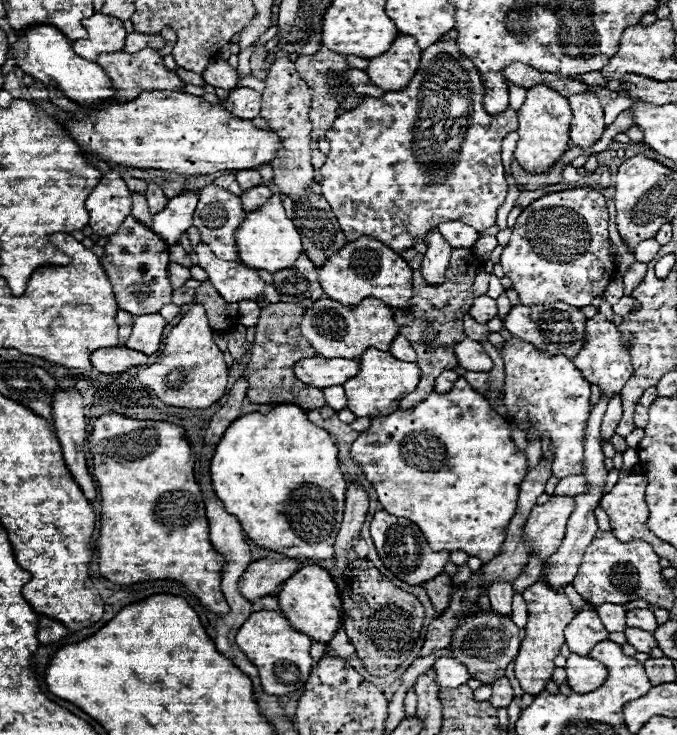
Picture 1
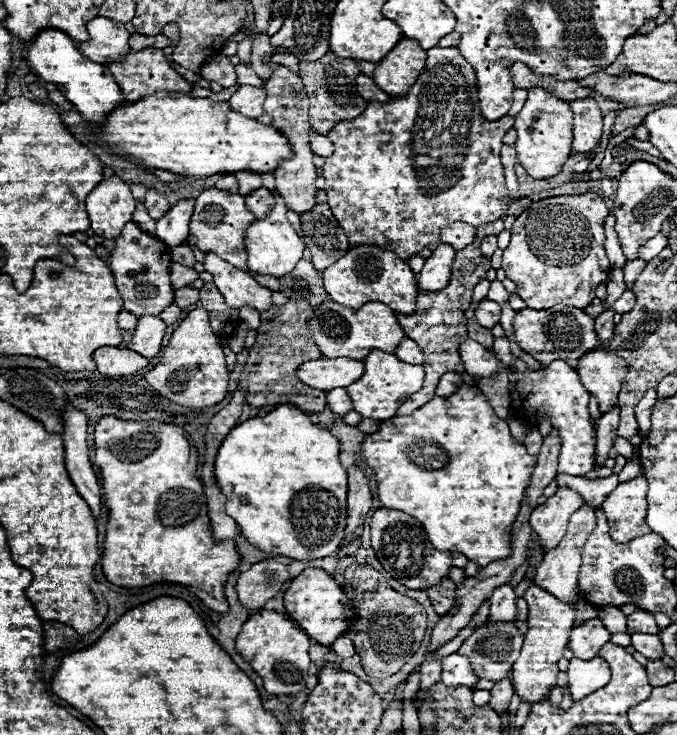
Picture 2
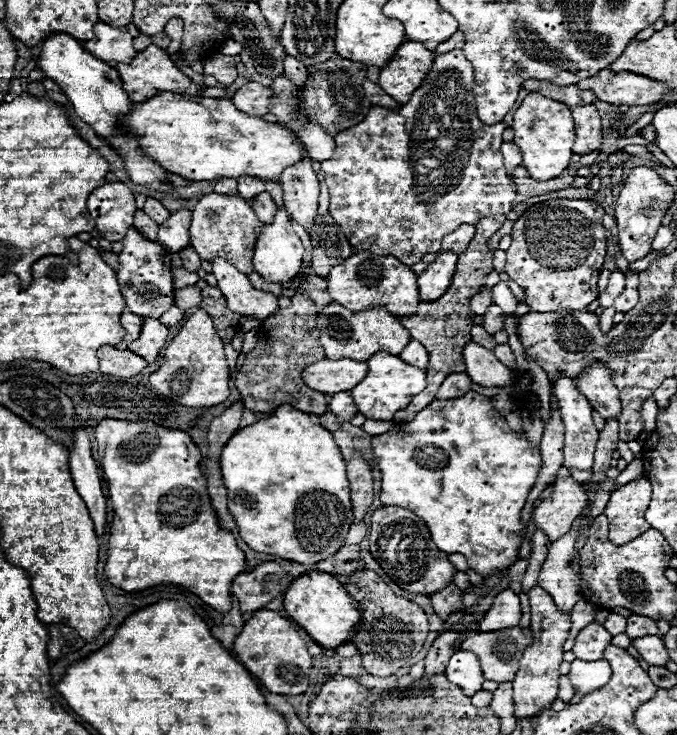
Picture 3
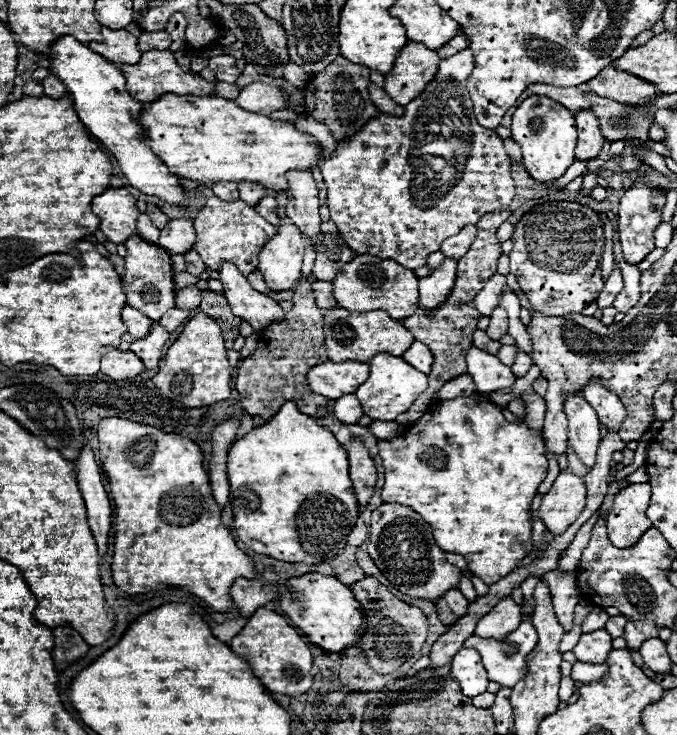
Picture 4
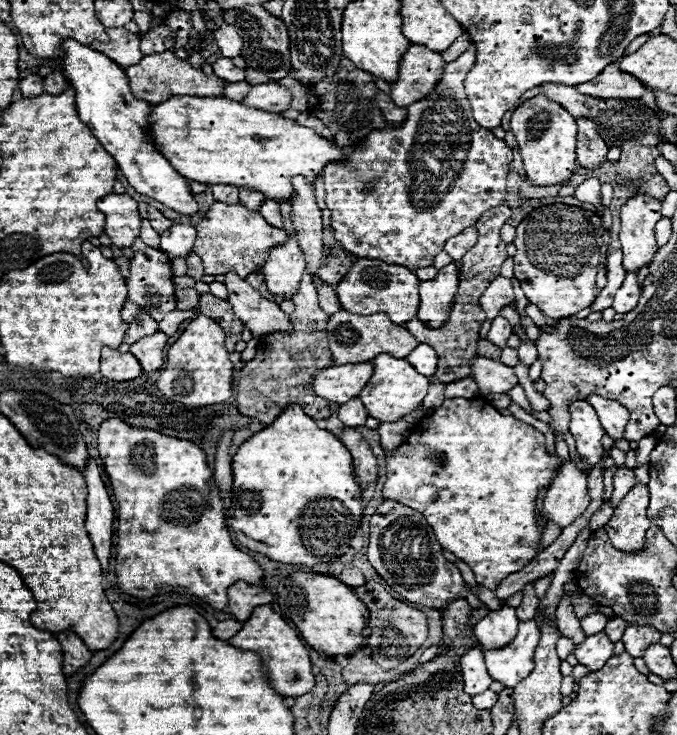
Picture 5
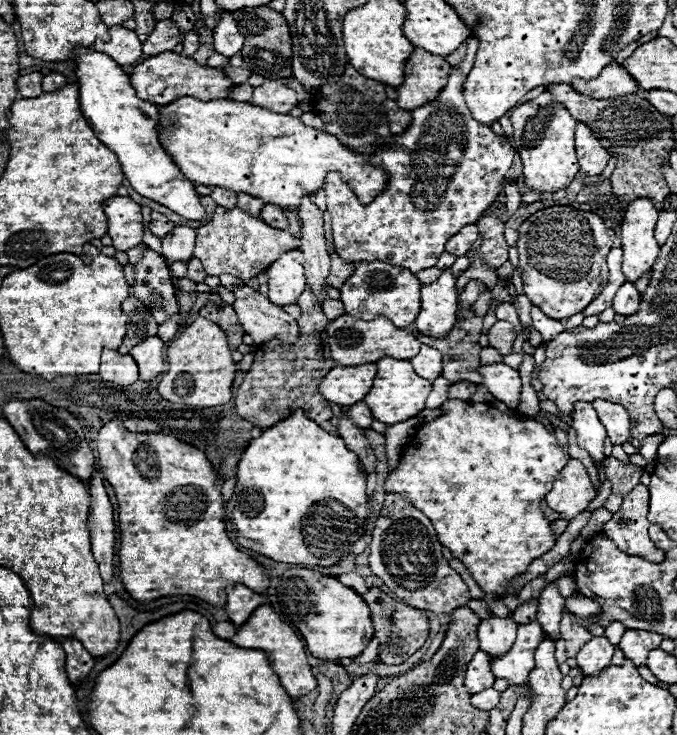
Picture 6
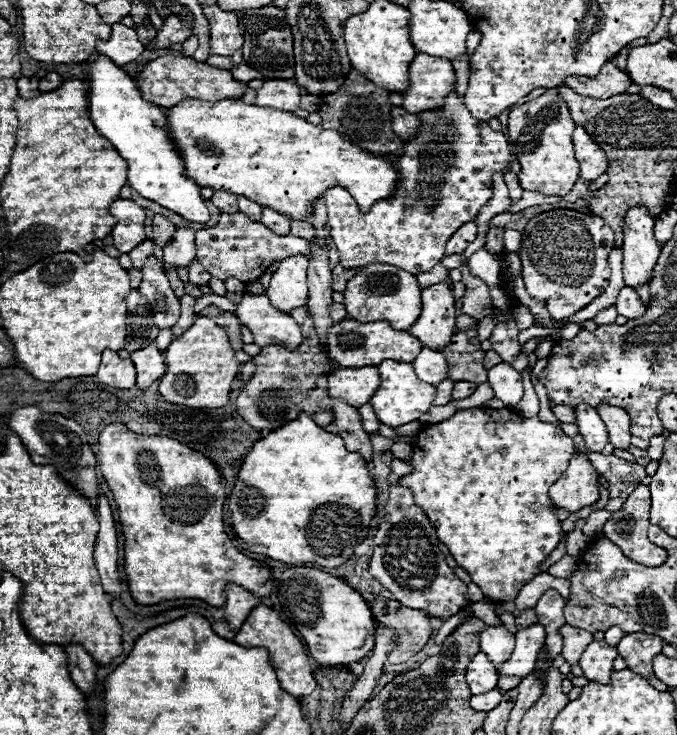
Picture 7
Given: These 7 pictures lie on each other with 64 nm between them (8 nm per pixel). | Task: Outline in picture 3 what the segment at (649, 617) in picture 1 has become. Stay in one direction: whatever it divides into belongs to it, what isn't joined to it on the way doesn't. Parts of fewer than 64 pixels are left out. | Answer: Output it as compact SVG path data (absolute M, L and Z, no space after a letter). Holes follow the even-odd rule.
M630 616L628 618L628 626L626 626L626 634L630 640L636 640L640 636L656 636L658 628L656 622L652 618L644 618L644 616Z

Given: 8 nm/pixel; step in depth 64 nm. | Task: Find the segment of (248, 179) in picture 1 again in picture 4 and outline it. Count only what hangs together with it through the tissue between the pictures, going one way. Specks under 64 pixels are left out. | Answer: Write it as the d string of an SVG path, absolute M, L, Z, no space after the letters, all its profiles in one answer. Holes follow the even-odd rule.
M242 182L242 184L238 184L238 190L240 190L240 200L244 200L244 202L250 204L250 206L256 206L256 204L268 194L262 186L258 186L258 184L250 184L250 182Z

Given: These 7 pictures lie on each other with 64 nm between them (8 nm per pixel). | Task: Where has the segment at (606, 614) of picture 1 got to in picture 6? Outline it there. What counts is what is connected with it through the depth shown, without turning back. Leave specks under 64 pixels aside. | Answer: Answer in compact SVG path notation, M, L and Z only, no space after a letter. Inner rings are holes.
M612 622L612 624L606 628L606 634L604 634L604 636L608 636L608 642L616 646L616 644L620 642L620 638L622 638L624 632L626 632L626 628L624 628L620 622Z

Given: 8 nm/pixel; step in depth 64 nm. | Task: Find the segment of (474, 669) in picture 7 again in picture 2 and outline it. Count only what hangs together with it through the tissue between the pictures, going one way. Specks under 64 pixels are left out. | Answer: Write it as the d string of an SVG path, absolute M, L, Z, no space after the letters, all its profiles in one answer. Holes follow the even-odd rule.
M458 652L442 658L442 682L450 686L466 686L474 688L478 676L470 664L470 660Z

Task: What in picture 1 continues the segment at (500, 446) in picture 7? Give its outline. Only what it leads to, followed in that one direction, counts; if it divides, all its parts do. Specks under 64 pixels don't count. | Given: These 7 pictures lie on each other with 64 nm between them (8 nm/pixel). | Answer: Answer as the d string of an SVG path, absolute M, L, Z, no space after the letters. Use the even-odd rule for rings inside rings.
M460 378L452 392L448 394L438 394L438 392L432 392L424 402L416 404L414 408L402 412L402 410L396 410L394 414L390 416L378 416L378 418L372 418L372 426L366 430L366 432L360 432L360 436L356 438L356 442L352 444L352 450L350 450L350 456L354 462L358 462L358 466L362 468L364 476L372 482L376 494L378 494L378 500L380 504L384 506L384 510L392 512L394 516L404 516L408 520L412 520L414 524L420 526L420 530L424 532L428 544L432 550L448 550L448 552L454 552L454 550L462 550L466 552L468 556L476 556L480 558L484 564L490 562L494 556L500 554L502 550L502 544L504 544L504 538L506 538L506 528L516 512L516 500L518 500L518 492L520 492L520 484L528 472L528 458L526 454L514 444L514 440L510 438L510 424L494 412L494 408L488 404L488 400L484 396L480 396L464 378Z

